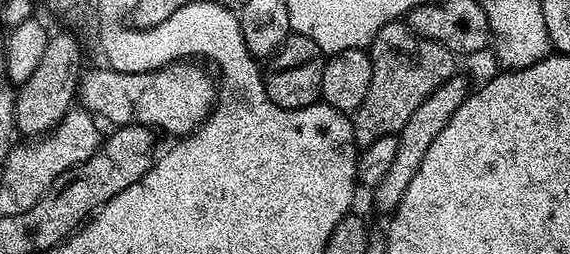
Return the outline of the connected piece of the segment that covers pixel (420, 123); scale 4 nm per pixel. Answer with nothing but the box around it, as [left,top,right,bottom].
[372,75,470,215]

